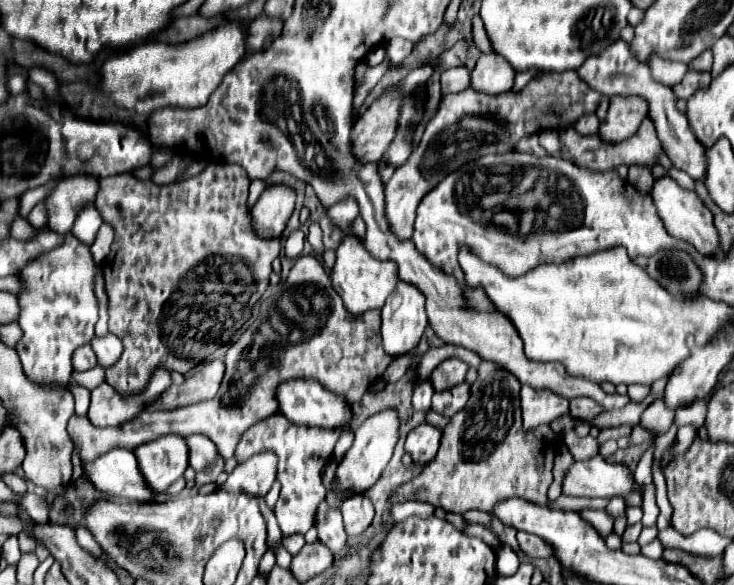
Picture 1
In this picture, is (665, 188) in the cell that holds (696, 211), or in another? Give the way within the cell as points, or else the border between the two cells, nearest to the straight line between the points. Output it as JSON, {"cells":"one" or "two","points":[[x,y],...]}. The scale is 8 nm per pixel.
{"cells":"one","points":[[685,213]]}

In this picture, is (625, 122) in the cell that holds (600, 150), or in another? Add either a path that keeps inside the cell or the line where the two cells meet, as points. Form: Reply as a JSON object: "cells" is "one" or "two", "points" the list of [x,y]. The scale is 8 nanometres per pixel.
{"cells":"two","points":[[599,132],[599,135],[605,141],[626,141],[637,132],[643,119],[648,116]]}

